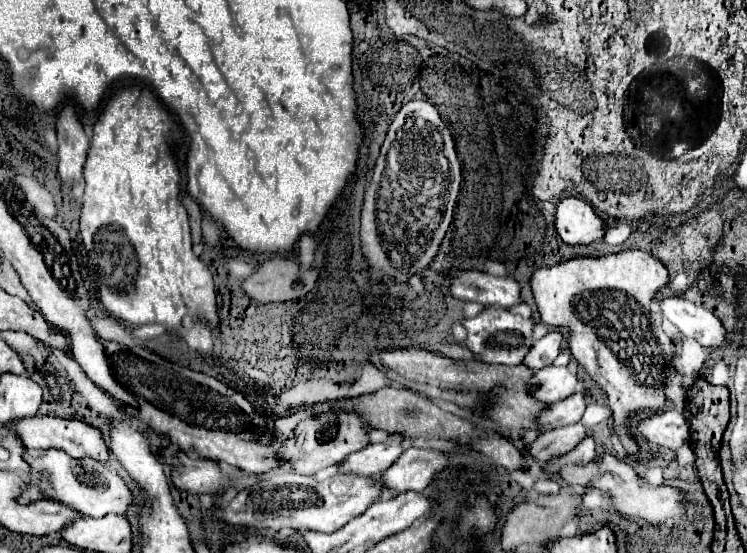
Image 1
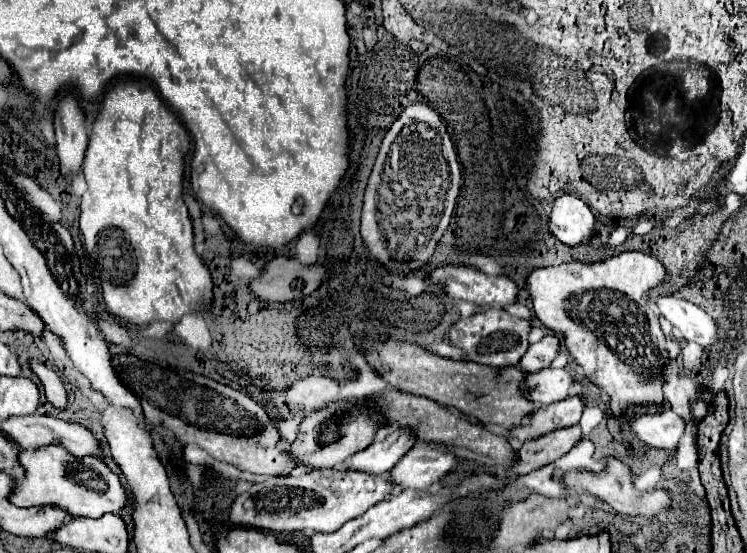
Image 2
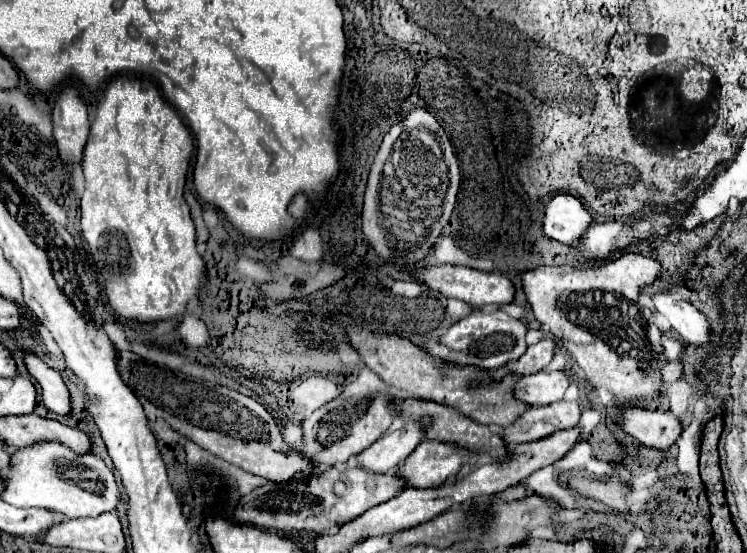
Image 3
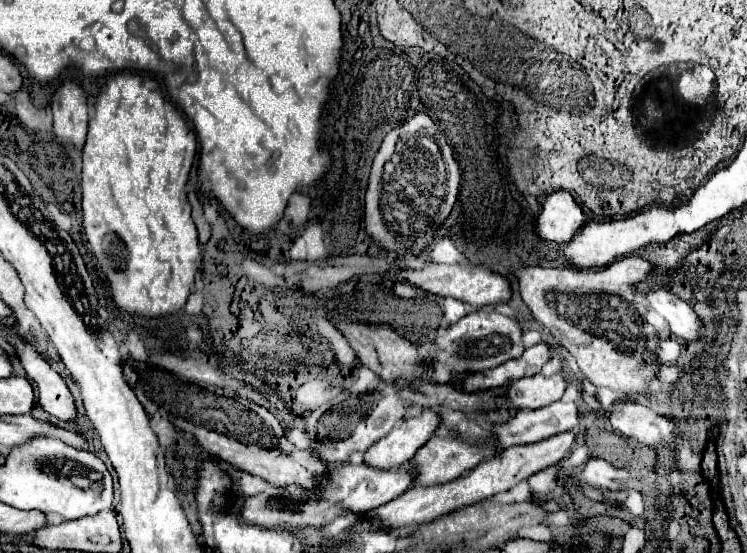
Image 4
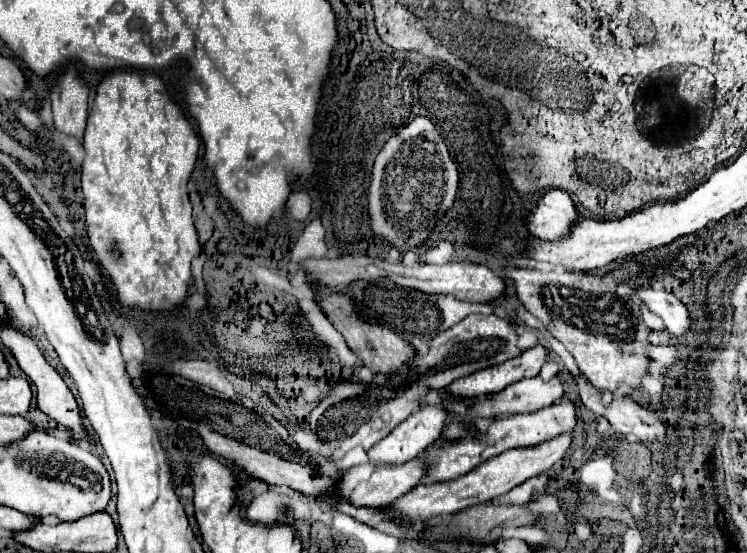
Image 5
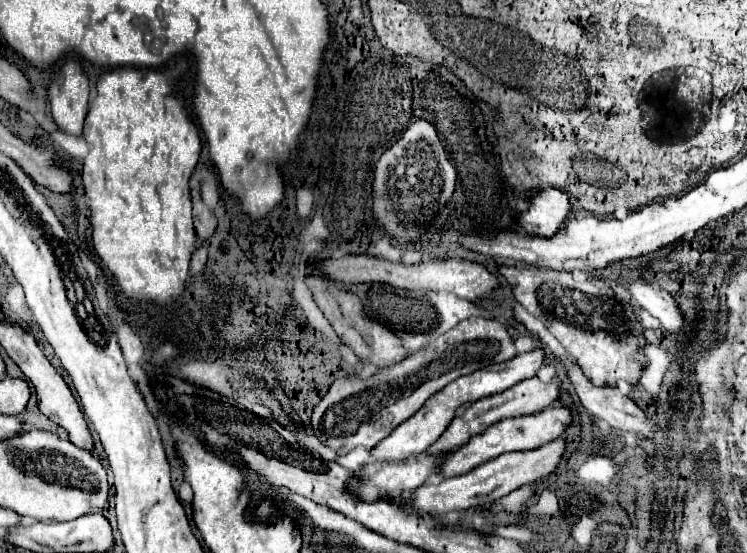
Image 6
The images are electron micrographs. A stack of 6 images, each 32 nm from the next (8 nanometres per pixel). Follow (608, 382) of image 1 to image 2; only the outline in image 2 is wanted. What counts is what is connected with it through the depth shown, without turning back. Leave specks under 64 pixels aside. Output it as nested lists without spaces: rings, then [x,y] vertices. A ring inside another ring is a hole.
[[[622,252],[594,264],[568,262],[560,266],[536,268],[526,276],[526,286],[534,304],[536,318],[542,322],[544,328],[550,328],[556,336],[564,340],[568,352],[584,370],[586,378],[610,394],[610,408],[614,410],[614,414],[620,414],[632,404],[660,404],[664,398],[664,368],[670,364],[666,352],[666,336],[660,330],[658,314],[650,310],[644,302],[648,290],[660,284],[662,278],[664,266],[660,264],[660,260],[642,252]]]

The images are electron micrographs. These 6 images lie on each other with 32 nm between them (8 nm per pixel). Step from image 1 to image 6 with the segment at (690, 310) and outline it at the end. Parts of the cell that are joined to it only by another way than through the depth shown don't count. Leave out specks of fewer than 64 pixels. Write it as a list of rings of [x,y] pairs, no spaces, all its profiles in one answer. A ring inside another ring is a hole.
[[[634,282],[634,284],[626,286],[626,290],[628,290],[630,298],[636,302],[636,306],[650,312],[654,318],[658,318],[660,324],[668,332],[682,330],[682,326],[684,326],[682,312],[676,306],[674,298],[666,290],[662,290],[660,286],[646,284],[646,282]]]

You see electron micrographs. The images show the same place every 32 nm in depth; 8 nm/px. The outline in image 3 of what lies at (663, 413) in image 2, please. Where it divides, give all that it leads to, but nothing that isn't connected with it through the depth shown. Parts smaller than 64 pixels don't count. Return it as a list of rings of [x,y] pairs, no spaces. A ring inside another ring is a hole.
[[[622,404],[612,422],[644,446],[670,448],[682,434],[680,420],[672,412],[652,412],[642,406]]]

